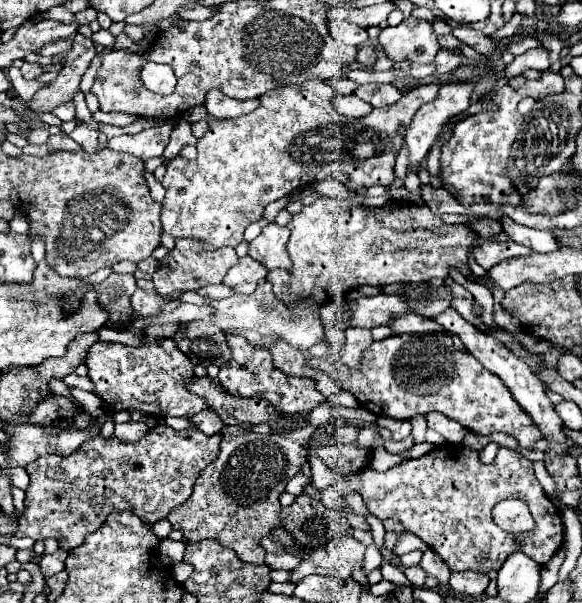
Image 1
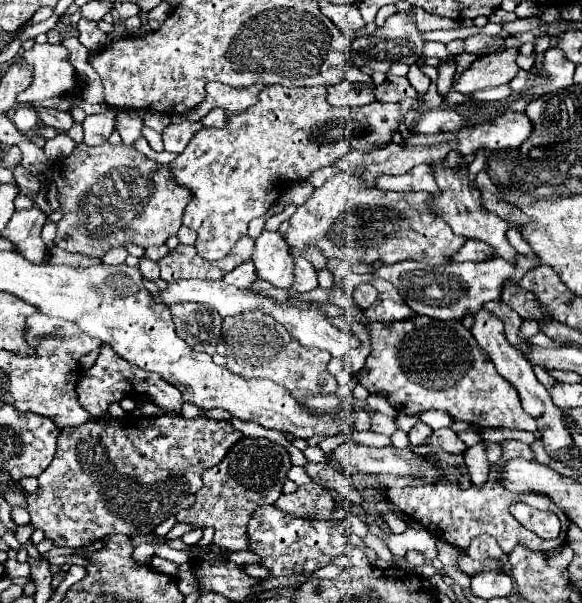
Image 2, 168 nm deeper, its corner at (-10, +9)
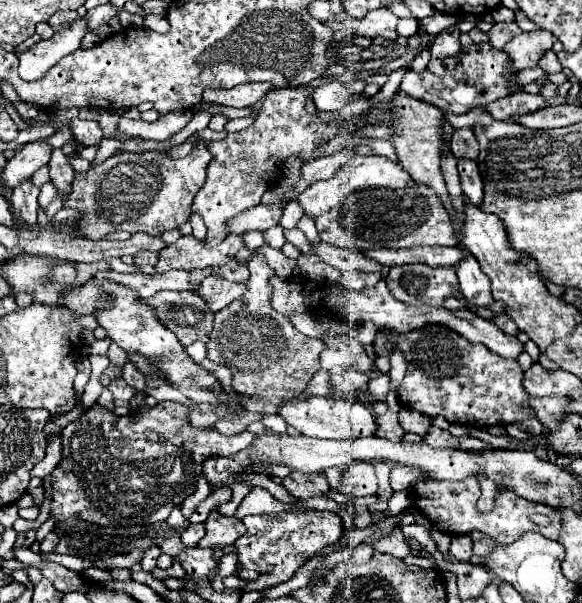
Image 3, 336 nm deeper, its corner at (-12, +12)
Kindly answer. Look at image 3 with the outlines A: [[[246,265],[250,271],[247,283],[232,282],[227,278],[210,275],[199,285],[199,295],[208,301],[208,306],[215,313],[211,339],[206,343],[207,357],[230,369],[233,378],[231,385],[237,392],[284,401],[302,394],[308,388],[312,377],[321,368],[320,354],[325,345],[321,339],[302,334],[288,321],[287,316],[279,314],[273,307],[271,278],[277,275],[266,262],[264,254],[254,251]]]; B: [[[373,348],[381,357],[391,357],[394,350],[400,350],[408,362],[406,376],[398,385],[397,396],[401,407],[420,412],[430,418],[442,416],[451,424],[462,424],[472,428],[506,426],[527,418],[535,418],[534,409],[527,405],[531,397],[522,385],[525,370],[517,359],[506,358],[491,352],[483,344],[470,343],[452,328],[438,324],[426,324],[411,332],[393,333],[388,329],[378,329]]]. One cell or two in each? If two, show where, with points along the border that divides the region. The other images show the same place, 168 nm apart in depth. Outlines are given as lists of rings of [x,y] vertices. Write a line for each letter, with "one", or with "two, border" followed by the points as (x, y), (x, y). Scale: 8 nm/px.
A: two, border (247, 283), (246, 290), (242, 295), (233, 299), (215, 313)
B: one

